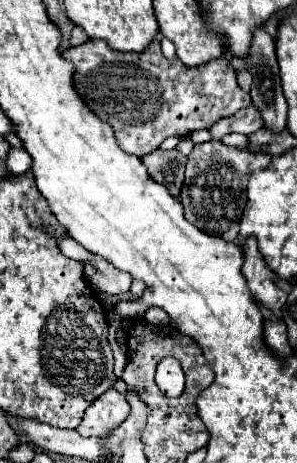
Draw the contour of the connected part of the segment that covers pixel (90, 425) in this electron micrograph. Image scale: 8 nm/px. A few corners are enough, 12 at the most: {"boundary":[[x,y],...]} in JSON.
{"boundary":[[116,389],[100,395],[78,425],[82,437],[110,435],[130,413]]}

